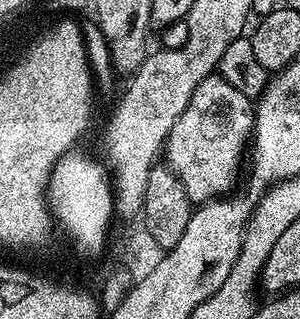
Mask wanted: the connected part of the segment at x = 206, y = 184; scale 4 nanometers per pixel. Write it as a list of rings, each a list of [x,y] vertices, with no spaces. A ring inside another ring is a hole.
[[[194,101],[189,104],[188,112],[181,115],[173,126],[173,134],[167,144],[167,163],[176,170],[190,201],[216,199],[232,188],[229,186],[237,175],[237,166],[240,163],[242,166],[242,155],[250,142],[252,130],[253,116],[250,108],[237,107],[232,111],[221,103]],[[204,151],[209,154],[205,159],[205,171],[197,172],[197,166],[201,163],[197,155],[203,154]],[[197,182],[201,182],[201,187],[197,187]]]

